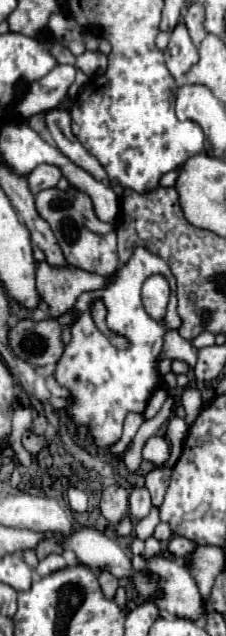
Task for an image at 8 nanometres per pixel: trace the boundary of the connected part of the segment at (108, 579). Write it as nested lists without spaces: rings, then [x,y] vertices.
[[[101,570],[101,572],[99,572],[99,584],[101,584],[103,594],[105,594],[107,598],[113,598],[113,596],[115,596],[115,590],[117,590],[117,586],[119,586],[119,580],[117,580],[113,574],[109,574],[107,570]]]

